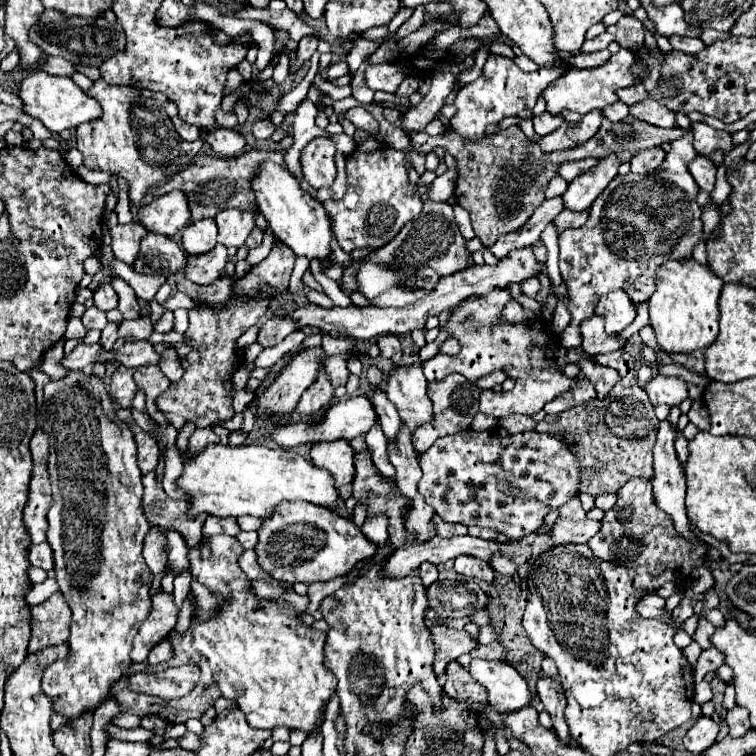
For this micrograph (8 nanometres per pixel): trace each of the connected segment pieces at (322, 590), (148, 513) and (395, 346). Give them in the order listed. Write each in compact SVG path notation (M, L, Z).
M335 577L335 579L325 581L325 583L313 583L309 587L309 593L307 593L309 599L311 599L311 605L309 605L307 613L315 613L317 607L319 607L319 603L321 603L321 599L327 597L327 595L333 595L341 585L345 585L345 579L343 577Z
M155 473L143 475L143 513L151 525L159 525L165 531L177 529L189 547L195 547L201 543L201 529L207 519L205 513L199 513L195 517L189 515L189 503L187 501L173 501L165 495L163 487L155 481Z
M385 335L385 339L379 339L379 349L381 349L381 357L385 359L391 359L395 353L401 353L401 343L395 335Z

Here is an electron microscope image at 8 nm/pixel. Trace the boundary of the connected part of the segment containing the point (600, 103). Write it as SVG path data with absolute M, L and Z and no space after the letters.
M619 49L601 67L595 67L595 69L569 69L557 81L553 81L553 85L549 85L549 89L545 89L543 97L547 99L547 111L557 115L563 109L571 109L571 111L577 111L577 113L583 115L583 113L589 113L593 109L605 109L605 107L617 103L619 101L617 89L639 83L639 77L631 71L631 67L637 63L637 59L639 59L639 53L635 49Z

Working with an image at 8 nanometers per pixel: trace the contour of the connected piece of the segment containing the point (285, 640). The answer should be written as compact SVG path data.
M233 593L229 605L221 609L217 617L205 625L193 627L195 649L209 659L213 669L213 679L217 681L223 697L237 701L239 709L245 713L249 727L273 731L279 725L287 729L301 729L311 735L319 725L327 709L327 701L335 693L335 677L325 667L325 635L305 627L293 613L291 607L279 607L267 599L259 599L251 593Z

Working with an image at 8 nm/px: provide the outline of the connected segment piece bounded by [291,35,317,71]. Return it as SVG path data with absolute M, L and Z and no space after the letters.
M305 35L305 37L299 41L299 47L297 47L297 63L291 63L291 71L297 71L297 69L301 67L301 63L303 63L305 59L309 59L315 51L317 51L317 37Z

